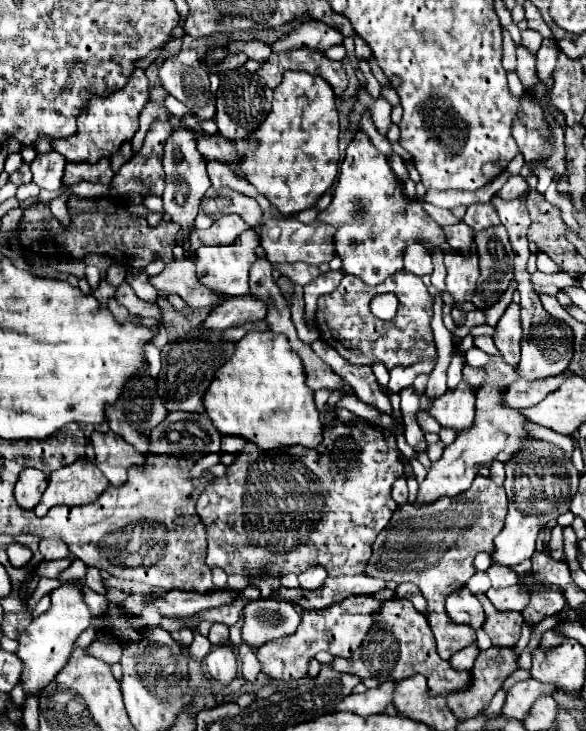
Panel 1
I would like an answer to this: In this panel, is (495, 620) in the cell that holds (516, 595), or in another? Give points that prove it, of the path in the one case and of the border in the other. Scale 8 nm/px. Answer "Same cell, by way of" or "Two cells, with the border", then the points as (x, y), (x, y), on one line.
Two cells, with the border (485, 594), (488, 597), (488, 600), (492, 602), (494, 608), (500, 609), (502, 612), (518, 611), (522, 613)

